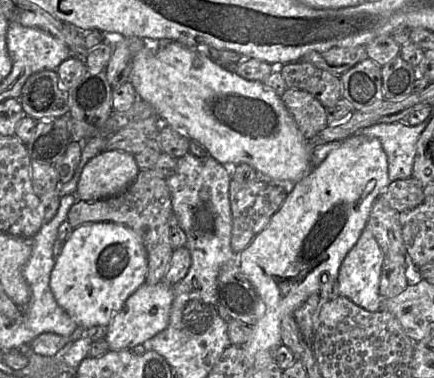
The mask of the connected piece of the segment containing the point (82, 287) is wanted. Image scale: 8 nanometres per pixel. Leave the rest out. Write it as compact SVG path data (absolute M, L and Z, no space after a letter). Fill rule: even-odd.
M89 222L74 228L63 243L49 285L57 304L78 327L107 327L128 297L146 282L147 267L146 250L138 233L113 222Z

